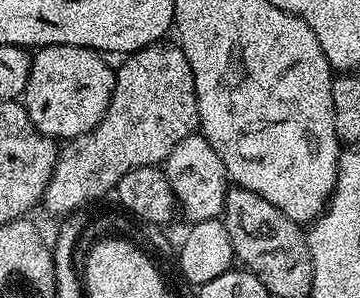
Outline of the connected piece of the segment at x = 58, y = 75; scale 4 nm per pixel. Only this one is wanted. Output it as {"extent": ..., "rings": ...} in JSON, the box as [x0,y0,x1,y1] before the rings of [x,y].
{"extent":[21,45,115,140],"rings":[[[77,45],[42,46],[32,55],[29,80],[21,98],[38,131],[55,140],[70,140],[91,131],[103,119],[115,91],[115,70],[106,60],[100,51]]]}

